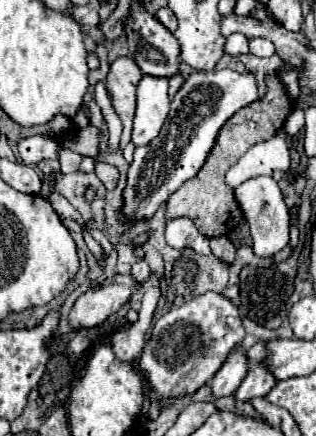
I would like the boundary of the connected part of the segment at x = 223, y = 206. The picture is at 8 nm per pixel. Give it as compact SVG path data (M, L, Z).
M275 73L267 75L265 83L267 83L265 97L247 105L245 109L239 109L221 127L221 133L217 135L217 145L213 147L213 153L209 155L209 161L203 165L201 173L197 173L195 179L185 181L185 185L181 185L181 189L169 197L167 219L189 217L189 219L193 219L197 231L205 237L227 235L233 227L237 227L243 213L235 199L233 189L225 183L225 173L231 165L235 165L241 159L241 155L245 155L245 151L249 147L253 147L259 141L267 141L267 139L275 137L283 129L283 125L291 113L291 107L293 107L293 101L285 91L285 85L281 83L281 79Z

